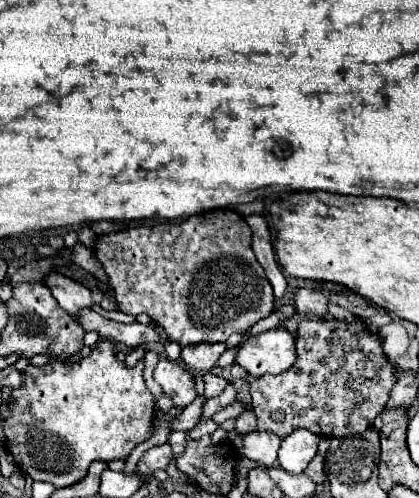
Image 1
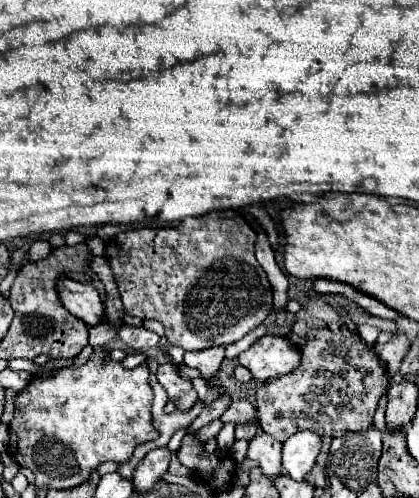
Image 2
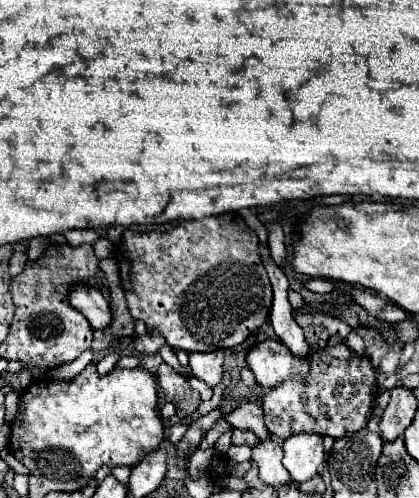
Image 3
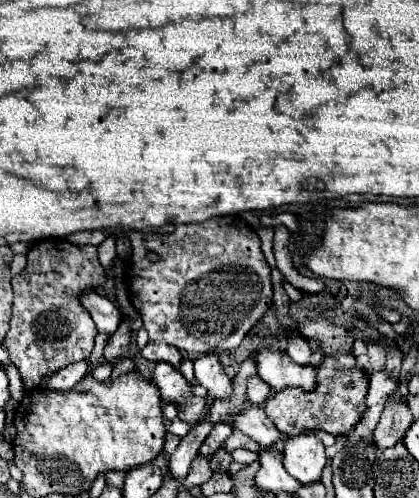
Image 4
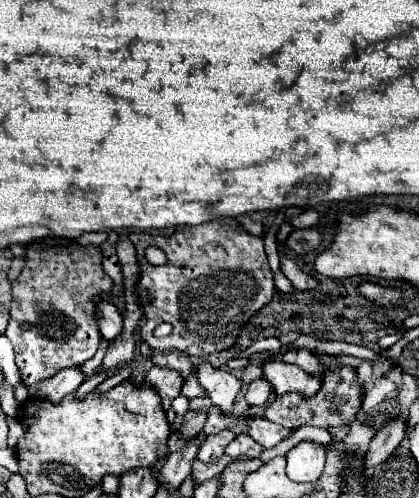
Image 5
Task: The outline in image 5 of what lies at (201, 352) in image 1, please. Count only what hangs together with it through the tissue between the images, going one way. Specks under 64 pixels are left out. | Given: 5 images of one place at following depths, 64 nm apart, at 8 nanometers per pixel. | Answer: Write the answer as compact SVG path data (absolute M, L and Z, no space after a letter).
M202 364L196 370L198 382L202 384L202 388L206 390L206 396L212 400L212 404L226 416L232 414L232 406L234 400L242 388L240 378L236 378L232 372L228 370L218 370L212 368L210 364Z

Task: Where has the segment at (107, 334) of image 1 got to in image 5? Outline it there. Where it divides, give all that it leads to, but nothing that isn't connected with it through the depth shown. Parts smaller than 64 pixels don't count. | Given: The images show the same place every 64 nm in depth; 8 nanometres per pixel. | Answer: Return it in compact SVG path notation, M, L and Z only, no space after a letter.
M154 352L152 354L152 362L156 366L164 366L164 368L172 368L176 370L182 378L188 378L190 374L196 372L196 366L190 362L190 358L186 354L160 354L160 352Z

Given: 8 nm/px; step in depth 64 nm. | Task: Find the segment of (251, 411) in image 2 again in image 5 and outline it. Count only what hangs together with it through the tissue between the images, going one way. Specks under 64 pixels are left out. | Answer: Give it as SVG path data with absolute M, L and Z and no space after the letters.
M254 416L250 422L246 422L246 432L260 442L264 448L274 448L276 444L280 444L284 438L292 436L294 430L276 426L272 422L268 422L264 416Z

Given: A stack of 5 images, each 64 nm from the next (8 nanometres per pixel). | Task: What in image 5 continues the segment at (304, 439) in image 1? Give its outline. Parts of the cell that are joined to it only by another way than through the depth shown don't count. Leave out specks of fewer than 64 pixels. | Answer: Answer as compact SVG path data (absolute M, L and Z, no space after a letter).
M300 442L286 454L286 474L294 482L316 482L324 470L326 448L314 442Z

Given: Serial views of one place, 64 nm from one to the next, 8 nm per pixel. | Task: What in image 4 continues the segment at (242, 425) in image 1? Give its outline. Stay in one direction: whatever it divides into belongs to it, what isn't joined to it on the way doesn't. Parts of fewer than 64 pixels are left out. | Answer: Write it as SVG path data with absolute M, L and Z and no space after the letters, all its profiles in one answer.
M234 430L230 434L230 438L226 440L226 452L234 452L238 448L246 448L246 450L252 450L252 452L260 452L260 446L246 434L242 434L240 430Z

